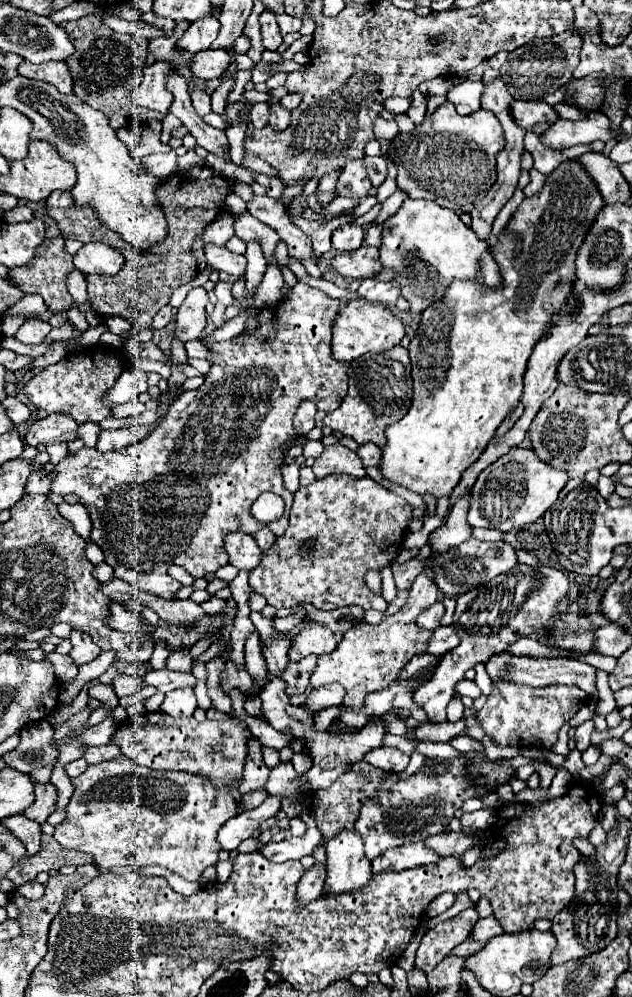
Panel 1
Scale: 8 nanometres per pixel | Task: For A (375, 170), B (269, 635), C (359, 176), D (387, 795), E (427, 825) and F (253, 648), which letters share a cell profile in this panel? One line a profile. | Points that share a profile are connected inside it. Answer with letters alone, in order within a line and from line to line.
A
B
C
D E
F

